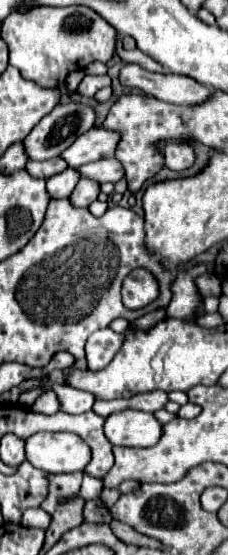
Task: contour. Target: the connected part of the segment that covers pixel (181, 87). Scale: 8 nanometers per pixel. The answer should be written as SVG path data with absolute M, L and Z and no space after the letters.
M127 63L121 69L121 83L127 87L139 87L143 93L157 97L165 103L175 105L201 105L211 97L211 89L193 81L191 77L181 75L159 75L141 69L139 65Z

